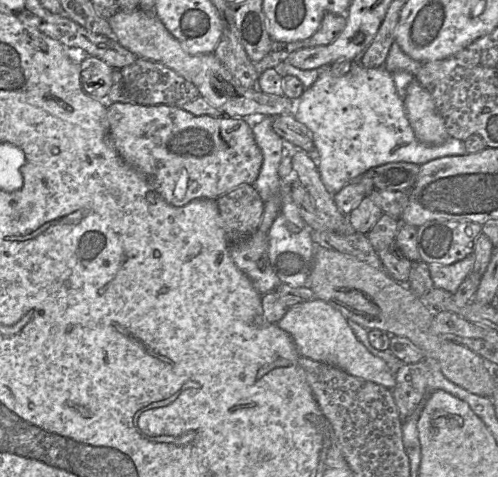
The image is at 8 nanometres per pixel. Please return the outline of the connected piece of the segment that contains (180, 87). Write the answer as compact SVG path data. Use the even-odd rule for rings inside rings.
M137 59L134 63L120 69L128 102L139 105L175 105L200 96L197 87L171 68L161 63Z

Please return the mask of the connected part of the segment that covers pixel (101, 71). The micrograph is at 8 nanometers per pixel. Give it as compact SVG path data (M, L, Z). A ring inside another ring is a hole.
M90 55L83 58L79 66L83 91L97 100L105 100L112 85L113 68Z

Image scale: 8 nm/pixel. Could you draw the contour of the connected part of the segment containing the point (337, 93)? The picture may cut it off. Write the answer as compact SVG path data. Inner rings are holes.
M354 60L350 71L341 77L334 76L330 66L318 70L317 80L310 87L304 88L299 98L294 99L293 115L311 131L319 154L318 171L323 184L332 195L377 166L397 162L423 165L437 158L467 154L464 142L456 138L449 137L441 145L429 145L417 139L408 121L404 101L397 93L392 73L384 65L366 68L360 60Z

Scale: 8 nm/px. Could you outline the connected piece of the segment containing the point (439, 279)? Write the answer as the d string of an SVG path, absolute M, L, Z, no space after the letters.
M471 253L464 259L451 265L428 264L434 287L454 294L473 270L474 263L475 255Z

